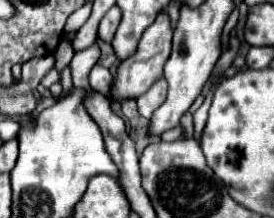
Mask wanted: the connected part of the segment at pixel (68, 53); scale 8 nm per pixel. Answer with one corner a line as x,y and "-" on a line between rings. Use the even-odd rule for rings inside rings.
62,38
54,55
56,55
54,56
56,60
55,66
59,71
59,74
61,74
64,68
71,62
74,56
74,51
67,38

